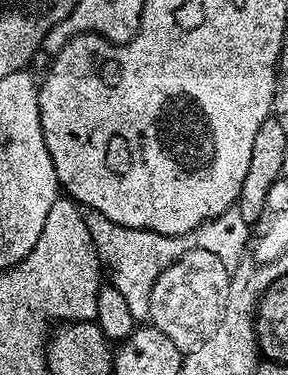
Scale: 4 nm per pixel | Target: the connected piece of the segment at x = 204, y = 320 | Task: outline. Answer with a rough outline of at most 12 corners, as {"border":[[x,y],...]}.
{"border":[[185,250],[152,284],[149,325],[183,352],[220,324],[231,270]]}

